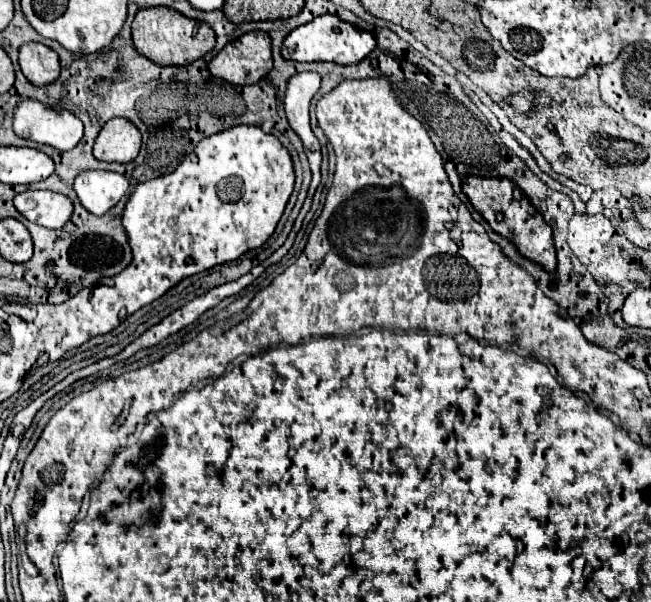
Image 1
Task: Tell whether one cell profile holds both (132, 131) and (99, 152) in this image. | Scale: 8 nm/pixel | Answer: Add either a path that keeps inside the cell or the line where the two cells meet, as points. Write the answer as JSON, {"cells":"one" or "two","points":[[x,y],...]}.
{"cells":"one","points":[[99,148]]}

